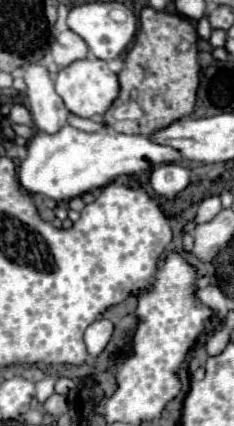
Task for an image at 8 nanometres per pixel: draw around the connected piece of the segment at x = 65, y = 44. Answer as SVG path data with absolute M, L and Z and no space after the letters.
M67 29L67 31L59 33L57 39L53 41L51 53L59 67L67 67L77 59L85 59L89 55L89 47L77 33Z

